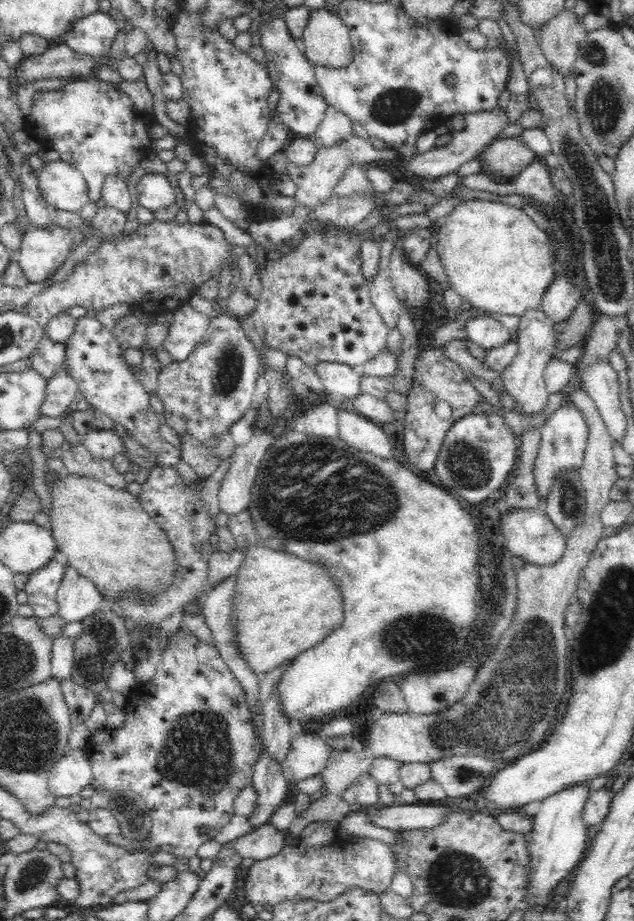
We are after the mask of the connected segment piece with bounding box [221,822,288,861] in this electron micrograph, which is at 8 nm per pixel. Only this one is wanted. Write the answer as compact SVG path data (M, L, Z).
M268 822L266 825L254 829L254 832L244 834L244 836L223 844L221 847L229 846L229 848L234 848L243 859L250 858L252 861L258 861L283 851L287 841L286 832L274 829Z

